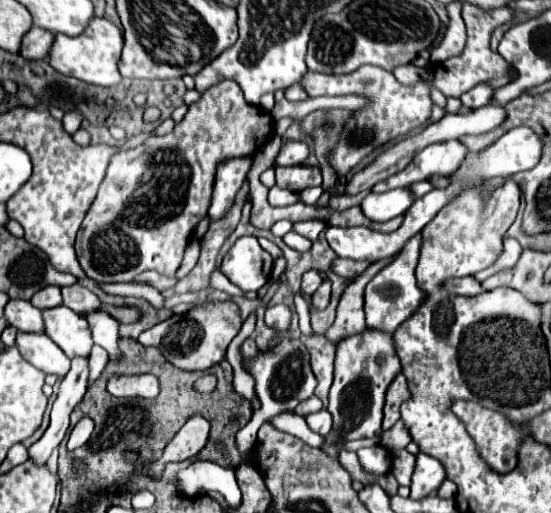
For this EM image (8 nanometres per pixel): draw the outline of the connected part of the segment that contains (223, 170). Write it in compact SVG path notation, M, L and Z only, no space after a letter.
M231 159L217 167L217 179L213 187L213 199L209 207L211 221L223 217L223 213L231 207L235 193L239 191L241 183L245 181L245 175L251 167L251 159Z

